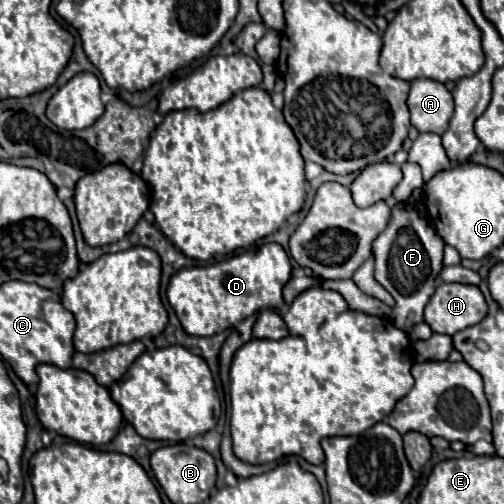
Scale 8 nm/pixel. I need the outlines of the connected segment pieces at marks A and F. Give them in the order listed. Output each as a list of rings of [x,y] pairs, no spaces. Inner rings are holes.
[[[430,78],[412,80],[406,104],[410,110],[410,122],[418,132],[442,134],[454,112],[452,94],[442,82]]]
[[[392,206],[392,220],[386,230],[372,242],[374,254],[374,278],[380,286],[384,286],[396,300],[390,318],[400,330],[410,330],[414,324],[422,322],[422,310],[428,298],[436,290],[436,280],[440,270],[444,268],[444,240],[436,234],[436,230],[414,210],[404,210],[402,206]]]

